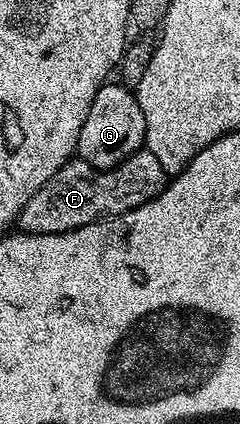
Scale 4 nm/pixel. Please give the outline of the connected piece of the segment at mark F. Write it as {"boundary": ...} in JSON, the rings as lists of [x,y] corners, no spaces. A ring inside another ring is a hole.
{"boundary":[[[146,147],[138,149],[133,155],[126,157],[121,163],[117,163],[112,169],[98,169],[82,159],[72,159],[64,163],[56,173],[25,203],[25,207],[19,212],[18,228],[25,233],[37,235],[53,235],[54,233],[68,233],[74,229],[80,229],[86,225],[92,225],[94,221],[105,221],[108,217],[120,217],[123,213],[133,211],[141,207],[141,203],[149,203],[158,193],[167,188],[169,175],[161,167],[157,155],[153,155]]]}

